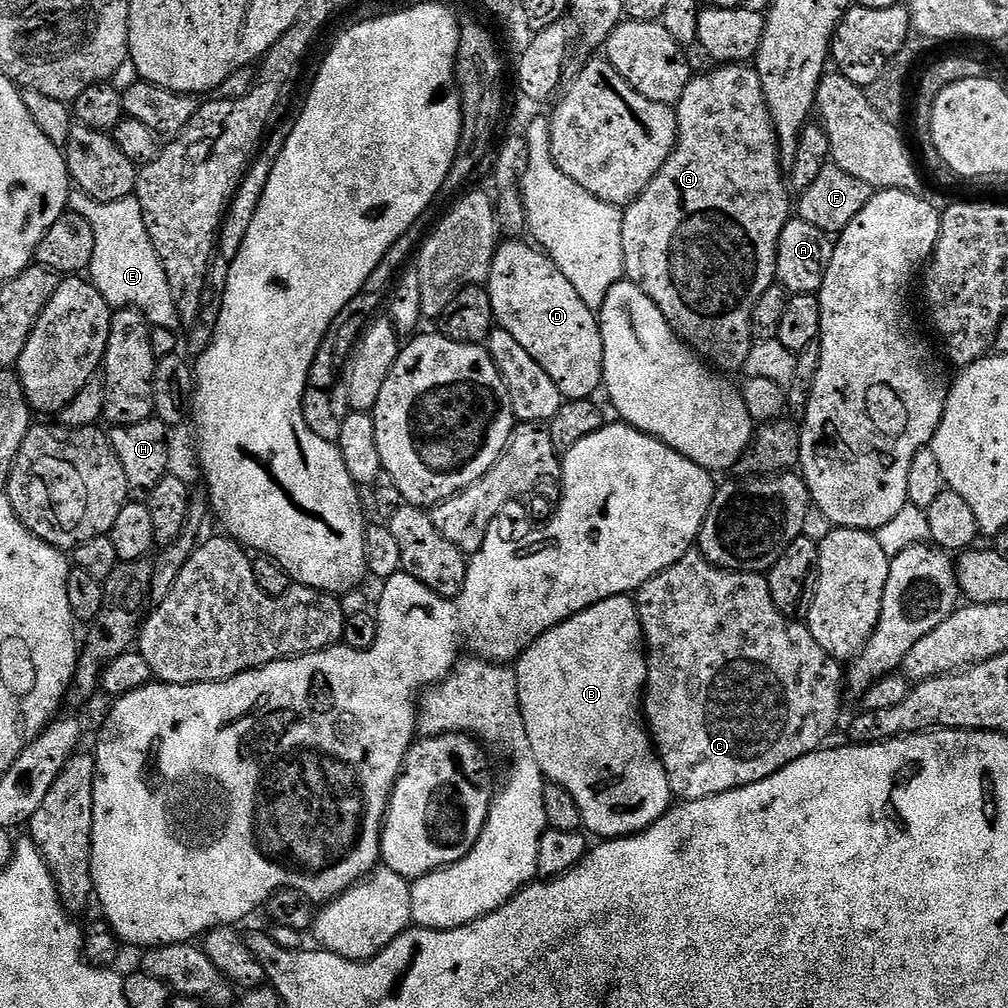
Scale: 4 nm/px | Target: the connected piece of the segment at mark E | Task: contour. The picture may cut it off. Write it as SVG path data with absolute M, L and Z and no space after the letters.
M76 190L69 195L68 208L86 218L86 222L90 222L90 230L94 230L90 282L96 287L98 294L106 298L108 305L114 310L137 308L156 330L181 327L182 321L170 294L166 270L162 270L154 242L150 242L150 234L142 218L142 206L136 201L135 195L118 202L100 204L84 192Z

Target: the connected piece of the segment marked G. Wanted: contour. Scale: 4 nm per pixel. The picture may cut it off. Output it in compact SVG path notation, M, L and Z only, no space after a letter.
M747 63L725 64L693 75L692 81L688 83L682 94L682 98L675 104L674 111L676 113L676 145L670 158L662 166L662 170L658 170L658 174L650 182L650 186L646 186L646 190L642 190L642 194L633 204L623 209L624 274L634 286L638 286L642 290L642 294L646 294L652 299L654 306L658 306L658 310L662 310L668 325L676 331L677 336L697 356L725 373L739 373L743 369L754 343L751 334L751 311L754 310L755 303L762 297L762 294L766 293L768 288L773 287L776 280L776 251L779 246L779 236L790 219L790 213L788 213L790 188L786 183L785 175L783 178L780 174L782 165L776 129L772 127L772 119L766 106L760 76L755 67L749 66Z

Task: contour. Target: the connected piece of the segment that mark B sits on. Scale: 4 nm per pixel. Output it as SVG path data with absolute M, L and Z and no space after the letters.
M631 595L606 598L566 622L554 626L546 634L542 634L515 661L514 671L518 682L518 702L522 710L522 722L526 726L526 738L534 750L534 758L538 758L538 766L551 783L570 790L574 802L578 802L578 810L583 827L596 838L627 838L639 834L649 828L655 820L661 820L668 809L673 807L674 797L670 790L670 782L666 778L666 770L660 757L656 755L651 735L646 727L642 711L644 686L648 682L648 657L644 647L644 628L640 625L635 599Z

